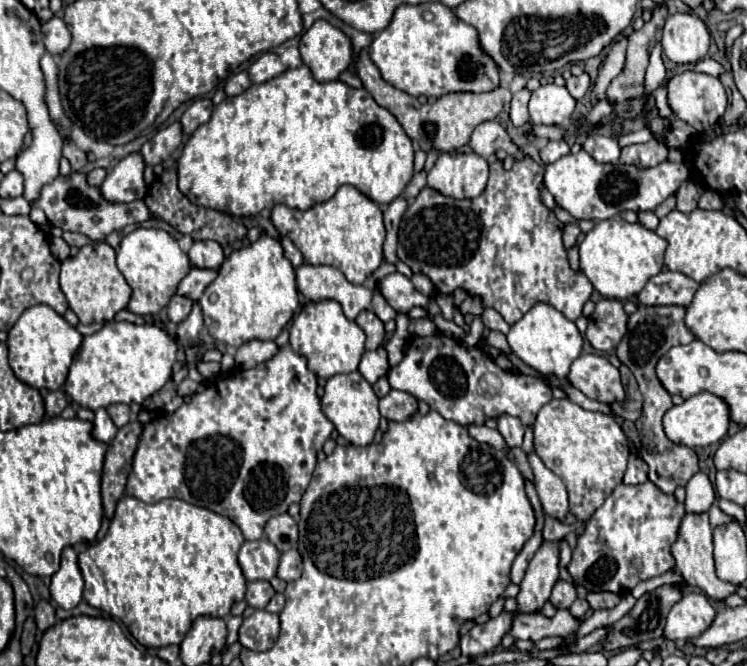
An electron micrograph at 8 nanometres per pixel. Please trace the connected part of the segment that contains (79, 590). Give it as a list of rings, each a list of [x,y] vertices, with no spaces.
[[[65,548],[61,554],[61,568],[51,576],[51,598],[65,610],[75,608],[83,598],[85,580],[79,570],[75,548]]]

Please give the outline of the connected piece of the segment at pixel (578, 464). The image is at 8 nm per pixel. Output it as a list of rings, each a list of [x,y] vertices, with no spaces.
[[[553,398],[547,402],[535,420],[535,454],[557,476],[569,492],[569,508],[577,520],[589,520],[589,516],[603,504],[603,500],[621,484],[629,446],[621,426],[607,414],[589,412],[571,402],[569,398]]]

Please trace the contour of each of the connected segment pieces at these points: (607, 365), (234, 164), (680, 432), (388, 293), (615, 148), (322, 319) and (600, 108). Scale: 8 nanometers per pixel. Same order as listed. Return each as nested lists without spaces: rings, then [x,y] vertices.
[[[581,354],[573,364],[567,380],[579,388],[587,398],[599,402],[623,402],[625,390],[619,378],[619,370],[603,356]]]
[[[299,66],[295,70],[285,70],[283,74],[271,78],[263,84],[253,84],[247,92],[243,92],[239,96],[233,96],[233,98],[225,98],[219,106],[215,106],[211,120],[201,124],[187,138],[177,166],[179,166],[179,190],[193,204],[199,204],[199,206],[205,206],[205,208],[215,208],[215,210],[227,212],[231,216],[259,214],[263,208],[273,208],[275,204],[285,204],[285,206],[297,208],[297,210],[309,210],[311,206],[315,206],[319,202],[327,202],[339,190],[339,186],[343,186],[343,184],[355,186],[357,190],[361,190],[365,196],[369,196],[377,204],[389,204],[391,200],[395,200],[403,194],[405,186],[409,184],[409,180],[413,176],[413,144],[411,144],[409,136],[403,132],[397,118],[387,108],[379,106],[365,88],[351,88],[341,80],[317,82],[313,78],[309,66]]]
[[[701,392],[697,396],[687,398],[683,404],[667,410],[665,418],[663,418],[667,438],[675,444],[683,444],[683,446],[689,446],[689,448],[717,444],[727,434],[729,422],[731,422],[731,416],[729,416],[727,402],[723,398],[711,394],[711,392]]]
[[[393,272],[393,274],[385,276],[383,280],[379,280],[379,292],[389,302],[389,306],[397,312],[411,310],[413,306],[427,308],[427,302],[429,302],[429,298],[423,296],[421,292],[417,292],[415,286],[411,284],[411,280],[399,272]]]
[[[591,132],[587,140],[583,142],[583,150],[591,154],[597,162],[609,162],[615,164],[621,154],[621,146],[613,136],[603,136],[597,132]]]
[[[317,300],[307,302],[301,312],[293,318],[289,328],[289,344],[297,354],[307,358],[307,368],[313,370],[319,378],[331,378],[335,374],[355,372],[365,352],[365,332],[341,310],[341,304],[335,300]]]
[[[605,97],[592,108],[589,115],[585,118],[585,121],[591,125],[596,125],[602,117],[611,115],[612,112],[613,106],[611,106],[607,97]]]

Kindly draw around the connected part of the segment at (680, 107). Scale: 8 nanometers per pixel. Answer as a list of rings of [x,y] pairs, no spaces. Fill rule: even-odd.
[[[683,72],[669,80],[669,104],[677,118],[697,130],[707,130],[719,120],[719,116],[723,116],[727,94],[717,78]]]

